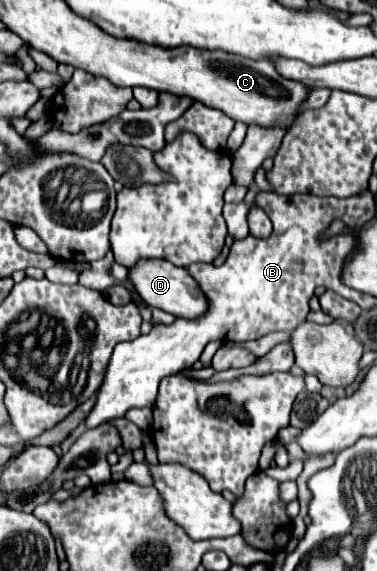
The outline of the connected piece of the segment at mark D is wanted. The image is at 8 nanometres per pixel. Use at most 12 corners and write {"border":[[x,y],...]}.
{"border":[[139,260],[129,282],[151,308],[197,318],[207,300],[185,268]]}

